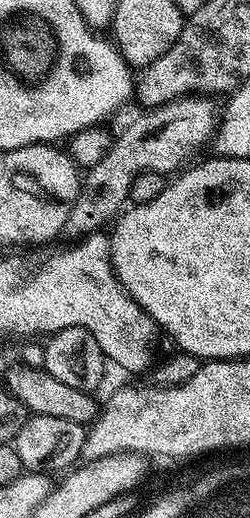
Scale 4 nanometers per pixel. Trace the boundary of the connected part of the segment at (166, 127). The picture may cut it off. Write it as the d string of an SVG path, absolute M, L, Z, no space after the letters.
M195 93L187 95L181 99L174 99L166 102L162 106L149 108L142 115L136 118L119 136L116 135L111 142L109 149L102 155L100 161L87 170L83 189L78 195L78 200L73 203L72 211L75 216L88 212L91 219L91 228L98 229L104 217L113 220L127 206L130 198L132 183L138 176L146 172L160 172L165 175L173 174L179 169L185 168L191 162L190 158L201 149L202 146L209 144L215 138L220 126L220 107L214 103L210 97L203 97Z

